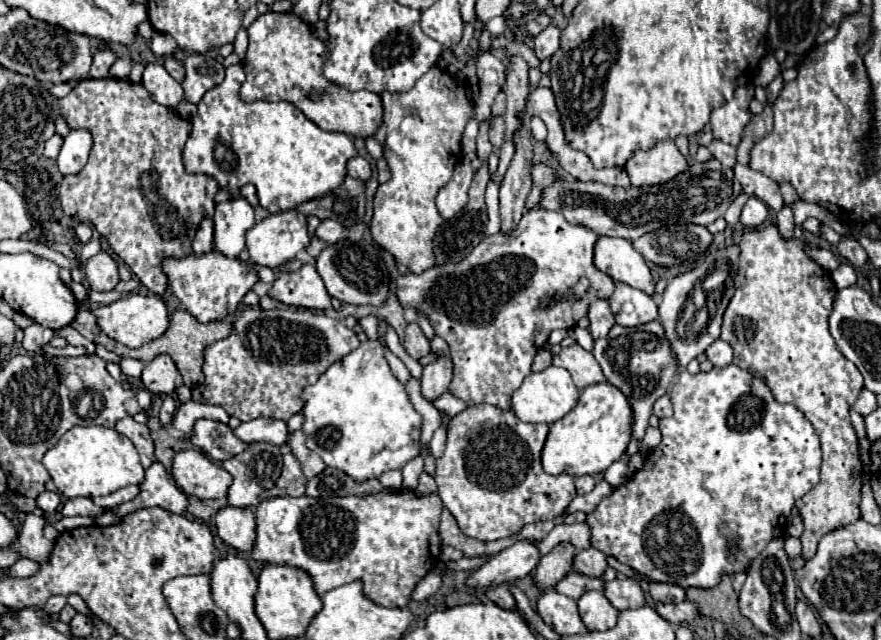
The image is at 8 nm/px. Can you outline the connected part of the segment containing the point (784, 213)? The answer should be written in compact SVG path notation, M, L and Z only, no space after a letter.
M789 203L777 211L777 227L785 239L793 239L793 209Z

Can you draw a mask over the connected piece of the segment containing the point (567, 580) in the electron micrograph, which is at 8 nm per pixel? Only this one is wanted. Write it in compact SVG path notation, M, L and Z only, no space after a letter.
M569 571L557 585L555 585L555 591L571 597L571 599L579 599L583 593L591 591L591 589L597 589L601 591L603 587L603 579L591 579L591 577L585 577L577 571Z

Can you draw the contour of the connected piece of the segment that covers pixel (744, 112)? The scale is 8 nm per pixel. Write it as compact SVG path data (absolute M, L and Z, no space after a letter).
M753 85L739 87L735 91L735 97L727 101L723 107L717 107L711 113L711 131L713 137L719 141L725 141L729 145L739 145L743 137L745 125L751 121L751 111L749 111L749 101L753 99Z

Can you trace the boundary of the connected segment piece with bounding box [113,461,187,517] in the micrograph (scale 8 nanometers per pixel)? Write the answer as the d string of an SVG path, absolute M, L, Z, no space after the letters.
M155 461L147 471L145 471L145 481L139 485L139 495L113 509L117 517L129 515L131 511L139 511L143 507L163 507L173 513L183 513L187 507L187 497L185 493L175 485L173 477L169 471L163 467L163 463Z

